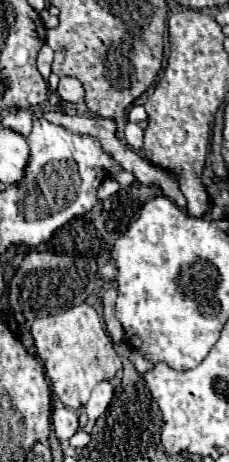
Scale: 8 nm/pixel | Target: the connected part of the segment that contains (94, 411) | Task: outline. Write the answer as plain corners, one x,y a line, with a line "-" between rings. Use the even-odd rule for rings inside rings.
101,382
99,386
95,386
89,402
85,404
89,420
97,420
105,412
105,408
109,406
111,398
113,398
113,386
109,382

